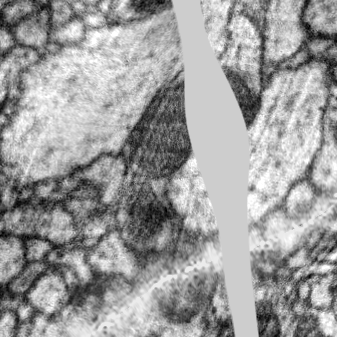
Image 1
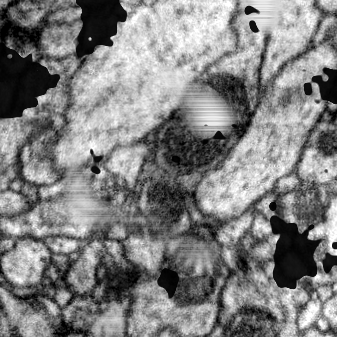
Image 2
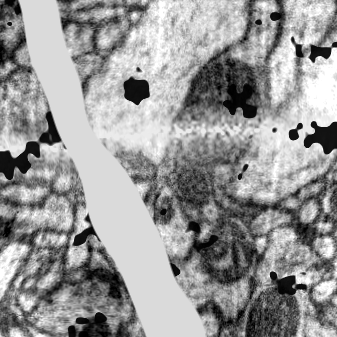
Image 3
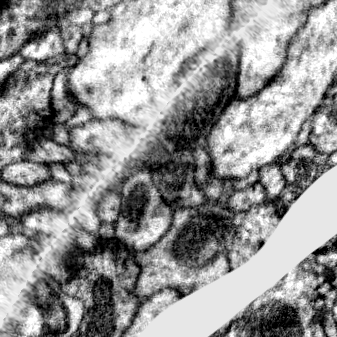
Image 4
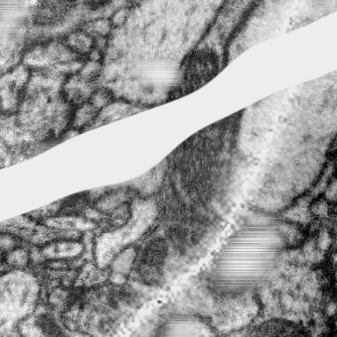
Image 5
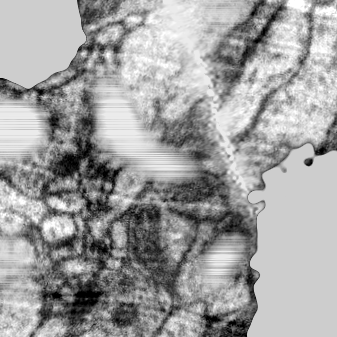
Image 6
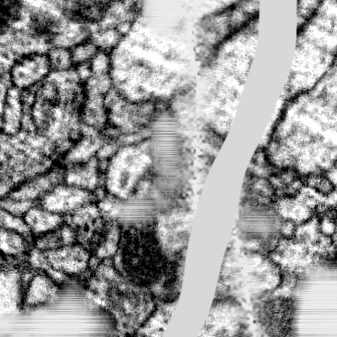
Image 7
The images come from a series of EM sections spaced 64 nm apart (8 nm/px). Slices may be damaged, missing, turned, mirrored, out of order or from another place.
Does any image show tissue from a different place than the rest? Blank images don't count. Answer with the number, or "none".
none

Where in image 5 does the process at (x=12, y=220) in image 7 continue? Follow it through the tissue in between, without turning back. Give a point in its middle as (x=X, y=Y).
(x=5, y=242)

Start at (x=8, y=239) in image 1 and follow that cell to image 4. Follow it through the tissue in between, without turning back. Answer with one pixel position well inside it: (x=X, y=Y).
(x=7, y=264)

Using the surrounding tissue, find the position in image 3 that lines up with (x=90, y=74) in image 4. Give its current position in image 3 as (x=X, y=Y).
(x=121, y=76)

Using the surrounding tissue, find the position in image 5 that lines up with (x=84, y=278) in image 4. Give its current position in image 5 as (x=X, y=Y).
(x=90, y=315)

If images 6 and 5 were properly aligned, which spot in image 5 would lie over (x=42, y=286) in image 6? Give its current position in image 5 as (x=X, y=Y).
(x=36, y=283)

